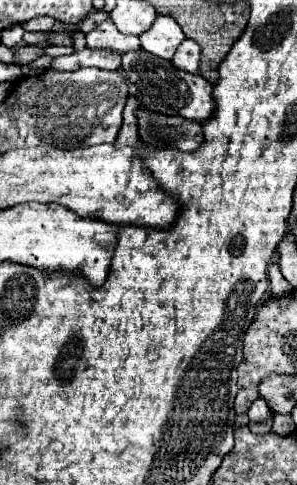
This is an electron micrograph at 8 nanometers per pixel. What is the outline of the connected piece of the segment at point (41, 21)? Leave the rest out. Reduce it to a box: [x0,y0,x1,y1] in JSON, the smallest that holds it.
[21,16,55,32]

